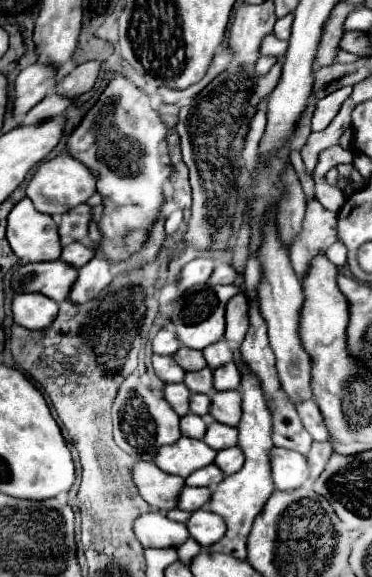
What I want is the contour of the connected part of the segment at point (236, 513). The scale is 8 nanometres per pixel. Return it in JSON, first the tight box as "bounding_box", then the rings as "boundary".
{"bounding_box":[206,365,274,559],"boundary":[[[242,365],[242,383],[240,383],[240,393],[242,393],[242,421],[238,423],[238,445],[242,447],[246,455],[244,467],[234,473],[224,477],[224,481],[214,489],[206,509],[212,513],[218,513],[226,521],[226,535],[212,547],[208,547],[208,553],[226,553],[238,559],[246,559],[246,541],[252,529],[252,523],[256,515],[262,511],[266,505],[268,497],[274,493],[274,483],[270,481],[270,449],[274,449],[272,441],[272,413],[266,405],[266,395],[260,387],[258,377]]]}

